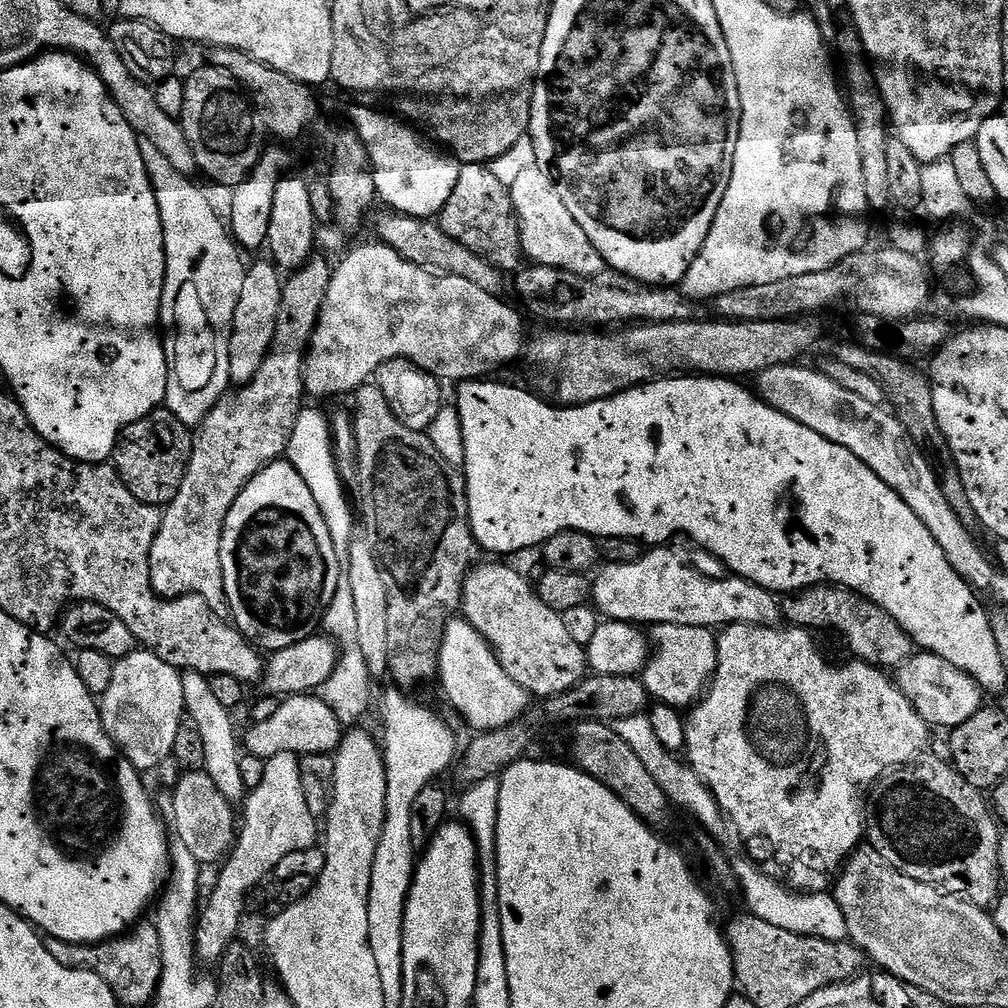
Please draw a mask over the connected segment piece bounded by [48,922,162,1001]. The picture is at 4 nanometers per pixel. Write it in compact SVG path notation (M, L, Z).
M137 922L127 932L113 936L96 944L48 944L50 954L62 962L67 968L81 968L98 974L107 980L121 997L128 1000L144 1000L155 997L156 989L160 986L162 974L162 946L158 938L155 923Z

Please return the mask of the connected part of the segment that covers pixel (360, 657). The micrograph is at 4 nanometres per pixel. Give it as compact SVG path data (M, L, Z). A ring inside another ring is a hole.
M342 582L334 594L334 602L324 611L322 628L329 637L335 638L340 645L340 655L334 682L318 686L315 695L320 702L330 706L342 726L358 726L362 722L362 691L366 683L372 680L366 659L358 642L357 611L354 608L354 596L348 582Z

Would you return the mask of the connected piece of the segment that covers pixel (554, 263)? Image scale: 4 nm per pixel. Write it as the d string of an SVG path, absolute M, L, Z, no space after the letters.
M538 167L522 170L510 191L516 207L516 219L520 221L520 241L529 261L551 268L565 268L567 272L579 276L596 276L605 269L605 260L598 254L590 238L586 238L586 230L578 226L574 214L566 210L566 202L562 202L558 186L550 174L546 174L546 170Z

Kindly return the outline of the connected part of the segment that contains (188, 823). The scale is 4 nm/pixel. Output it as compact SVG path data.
M203 769L183 771L172 796L172 814L178 836L177 841L186 846L202 866L221 863L232 851L238 835L234 822L233 803L225 798L212 778Z

